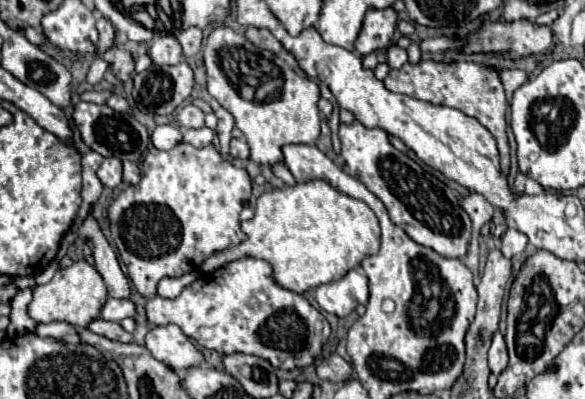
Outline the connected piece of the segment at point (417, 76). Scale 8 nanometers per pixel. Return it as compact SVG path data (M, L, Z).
M420 61L418 65L404 63L400 69L392 69L384 79L384 87L392 93L404 93L416 97L420 101L428 101L432 105L448 105L464 111L470 117L476 117L498 141L502 175L508 175L510 169L510 146L508 143L506 114L509 104L504 97L504 87L494 69L476 65L472 61Z

